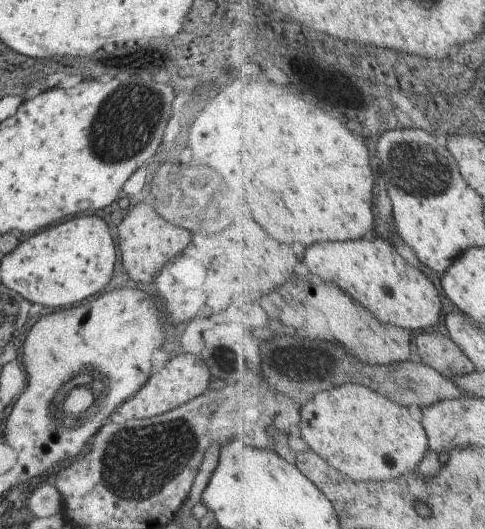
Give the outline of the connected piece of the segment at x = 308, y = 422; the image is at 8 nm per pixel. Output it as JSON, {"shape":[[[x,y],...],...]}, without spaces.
{"shape":[[[359,384],[319,392],[300,410],[304,442],[323,459],[357,481],[389,481],[413,473],[429,452],[422,422],[387,396]]]}

